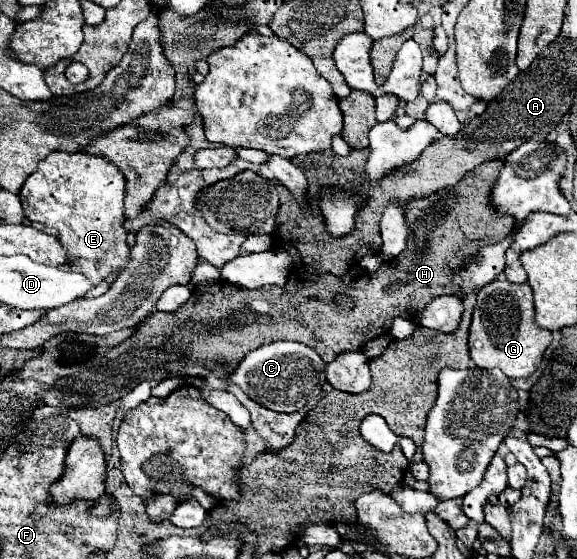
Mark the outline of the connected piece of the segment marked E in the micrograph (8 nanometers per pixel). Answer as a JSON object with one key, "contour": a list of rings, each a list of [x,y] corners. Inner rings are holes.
{"contour":[[[54,152],[46,156],[46,160],[38,162],[38,168],[28,180],[24,182],[20,190],[22,208],[28,220],[38,222],[40,226],[54,230],[62,244],[70,248],[70,256],[74,256],[74,264],[64,264],[64,268],[82,272],[88,276],[88,280],[96,286],[100,284],[110,272],[122,270],[126,266],[126,260],[130,260],[130,246],[126,244],[126,230],[124,230],[124,186],[126,180],[114,164],[108,160],[100,160],[98,156],[88,156],[84,152]]]}

